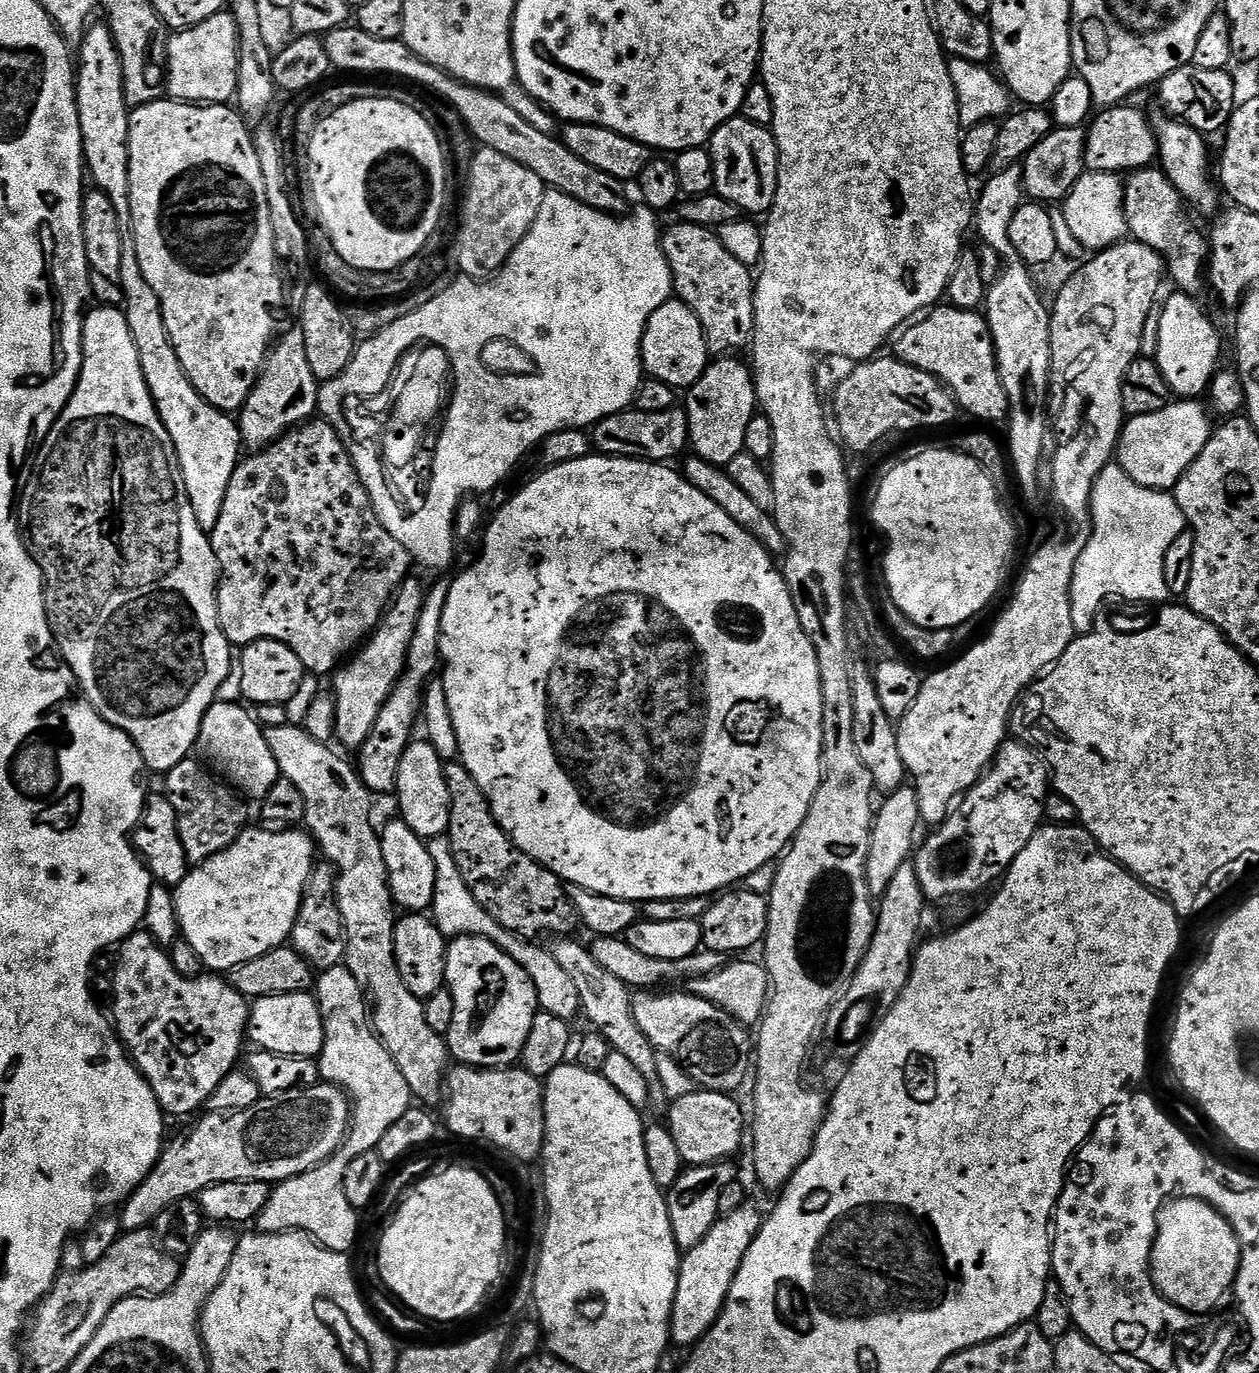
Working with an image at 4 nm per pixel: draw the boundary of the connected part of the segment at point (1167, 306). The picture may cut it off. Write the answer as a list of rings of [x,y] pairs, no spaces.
[[[1173,291],[1173,296],[1164,304],[1160,312],[1160,321],[1156,324],[1156,353],[1154,359],[1162,370],[1162,378],[1166,378],[1168,391],[1176,398],[1200,398],[1209,391],[1212,377],[1218,371],[1216,363],[1220,360],[1220,336],[1212,325],[1212,320],[1200,309],[1200,300],[1187,292]]]

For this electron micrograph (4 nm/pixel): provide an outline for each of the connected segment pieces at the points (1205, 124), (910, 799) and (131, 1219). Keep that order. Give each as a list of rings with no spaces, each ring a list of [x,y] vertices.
[[[1194,63],[1182,66],[1178,70],[1170,70],[1170,74],[1166,74],[1166,78],[1162,78],[1158,85],[1160,104],[1168,111],[1165,113],[1171,119],[1182,120],[1202,134],[1216,131],[1219,133],[1227,129],[1228,119],[1238,107],[1236,84],[1232,81],[1230,73],[1231,71],[1223,68],[1202,70],[1202,66]]]
[[[905,786],[894,790],[887,793],[883,800],[884,805],[881,808],[879,805],[874,812],[872,837],[866,858],[866,886],[868,895],[873,898],[883,896],[890,886],[890,878],[894,878],[894,874],[903,864],[909,863],[917,843],[916,827],[921,827],[922,824],[915,787]]]
[[[317,1082],[286,1090],[277,1096],[264,1096],[254,1106],[225,1115],[223,1118],[216,1114],[204,1114],[200,1118],[193,1128],[188,1128],[185,1132],[178,1133],[173,1140],[171,1137],[167,1141],[159,1162],[136,1187],[136,1192],[124,1201],[118,1212],[120,1226],[124,1232],[151,1229],[156,1223],[156,1216],[162,1214],[162,1210],[179,1200],[199,1197],[202,1190],[215,1184],[239,1180],[279,1182],[317,1168],[319,1164],[329,1160],[343,1144],[352,1119],[352,1105],[344,1089],[327,1082]]]

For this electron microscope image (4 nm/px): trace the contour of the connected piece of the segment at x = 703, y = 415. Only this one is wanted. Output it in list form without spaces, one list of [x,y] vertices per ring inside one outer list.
[[[716,358],[709,363],[708,368],[698,378],[698,382],[687,389],[688,404],[688,438],[690,448],[695,455],[700,456],[706,462],[727,466],[730,458],[738,458],[738,454],[744,451],[746,442],[746,426],[750,426],[750,418],[757,415],[758,401],[756,398],[756,381],[754,373],[747,363],[740,358]]]

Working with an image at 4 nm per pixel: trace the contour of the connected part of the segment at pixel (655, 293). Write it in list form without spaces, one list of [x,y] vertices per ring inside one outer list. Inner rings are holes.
[[[555,190],[545,191],[542,198],[542,206],[538,210],[538,218],[530,226],[530,230],[518,242],[518,246],[510,254],[510,258],[499,273],[483,282],[471,278],[459,278],[449,288],[441,287],[426,306],[406,314],[406,318],[398,318],[386,330],[382,330],[377,336],[369,336],[357,347],[352,360],[346,366],[346,370],[340,376],[332,380],[325,380],[319,385],[319,407],[318,412],[323,419],[328,421],[330,426],[342,438],[346,450],[354,448],[374,448],[374,446],[386,446],[388,434],[376,432],[376,414],[382,412],[382,406],[388,404],[388,398],[384,396],[384,380],[388,380],[388,364],[392,364],[392,356],[404,348],[404,344],[412,344],[416,336],[432,336],[432,340],[444,340],[448,348],[452,348],[452,356],[456,356],[456,372],[460,372],[460,392],[456,392],[456,408],[452,408],[452,420],[448,420],[448,432],[444,435],[444,444],[440,444],[440,460],[430,460],[429,472],[415,472],[409,470],[404,475],[404,541],[400,544],[408,551],[417,565],[429,568],[432,572],[440,572],[452,564],[456,556],[456,510],[460,507],[461,500],[469,494],[480,494],[476,492],[488,492],[495,484],[500,484],[508,476],[508,471],[527,454],[535,449],[547,436],[558,430],[567,428],[587,429],[602,418],[610,414],[618,414],[626,408],[633,407],[636,392],[640,388],[640,381],[645,375],[643,364],[640,363],[640,347],[646,330],[646,322],[658,306],[674,296],[674,277],[670,266],[664,257],[664,251],[660,245],[662,239],[662,227],[658,221],[657,213],[647,206],[640,206],[640,209],[629,211],[621,216],[609,216],[607,212],[599,212],[566,194]],[[350,400],[356,400],[356,408],[352,408]]]

